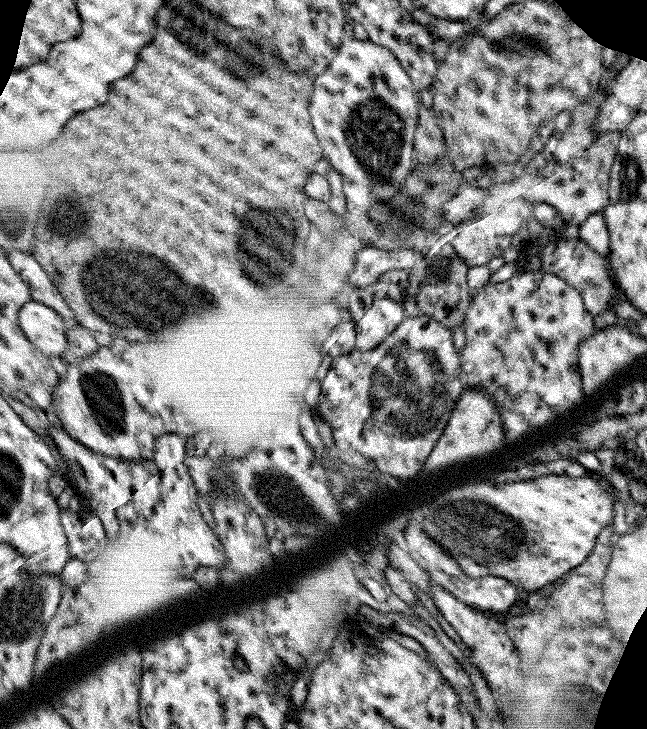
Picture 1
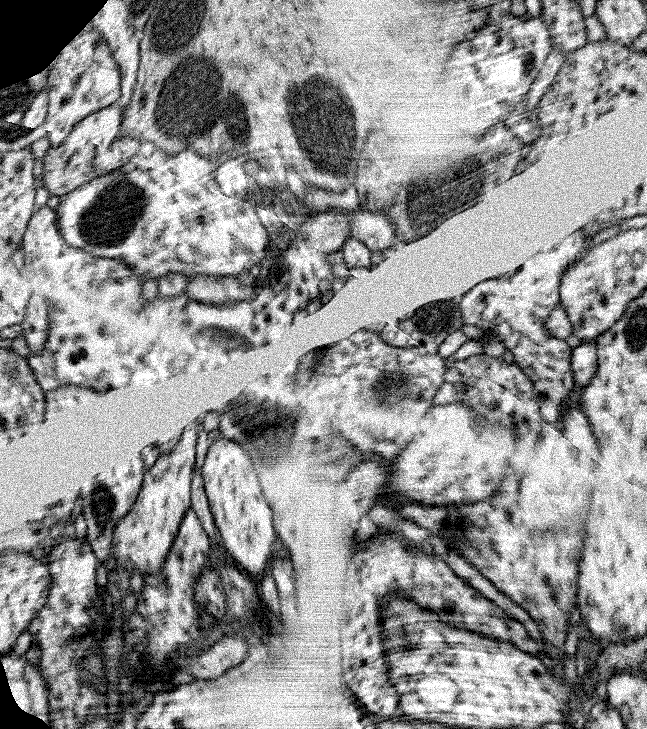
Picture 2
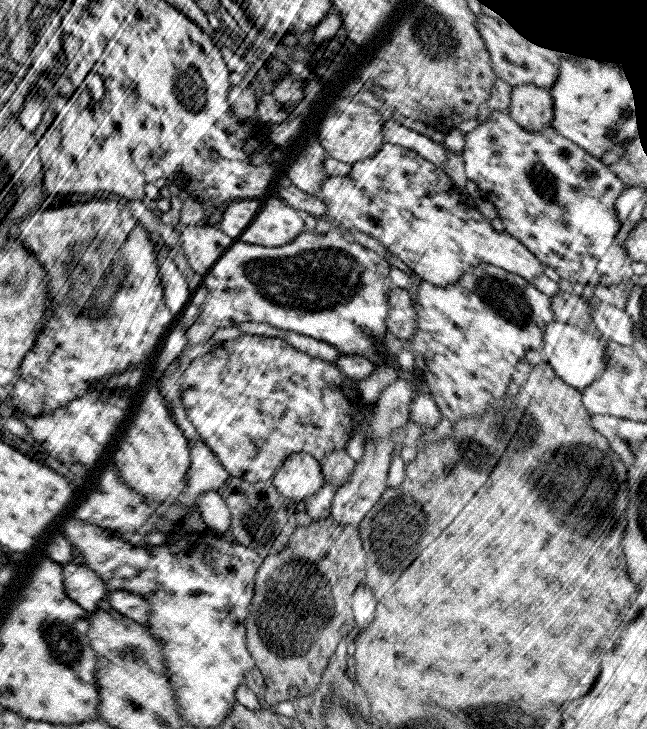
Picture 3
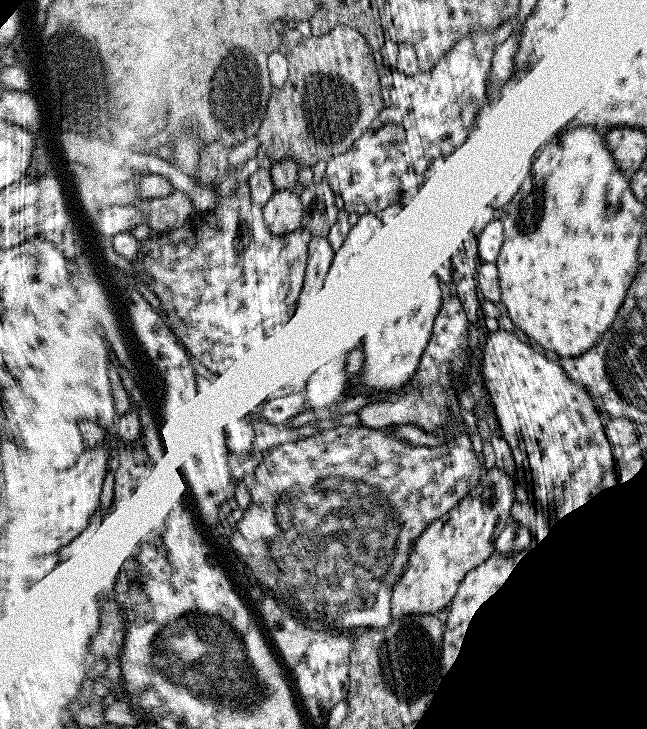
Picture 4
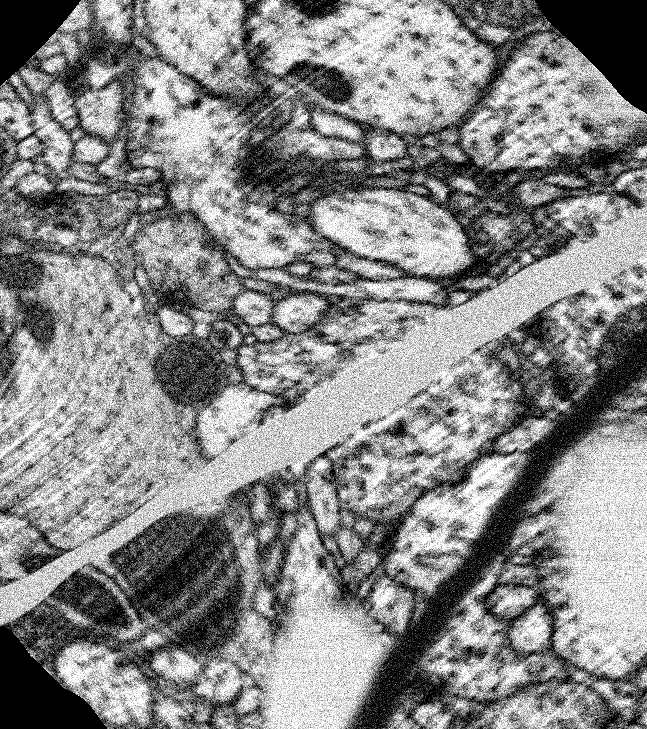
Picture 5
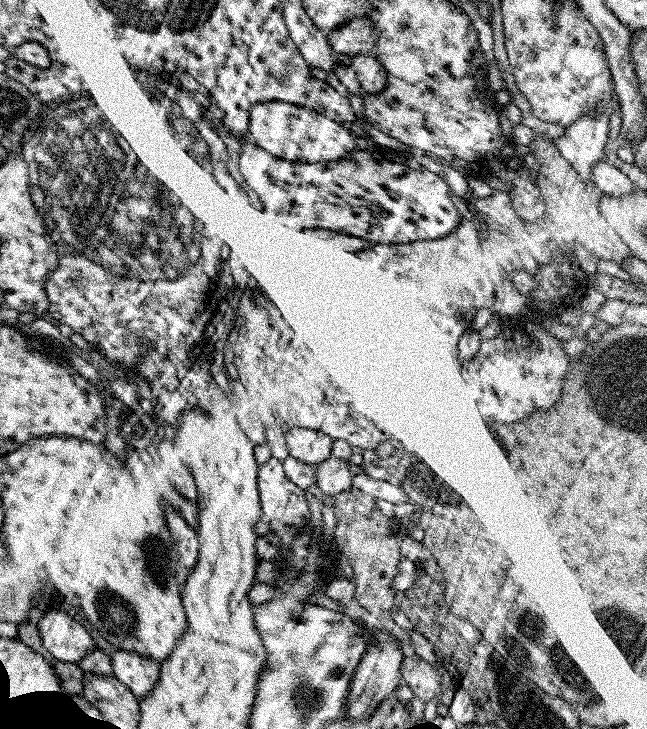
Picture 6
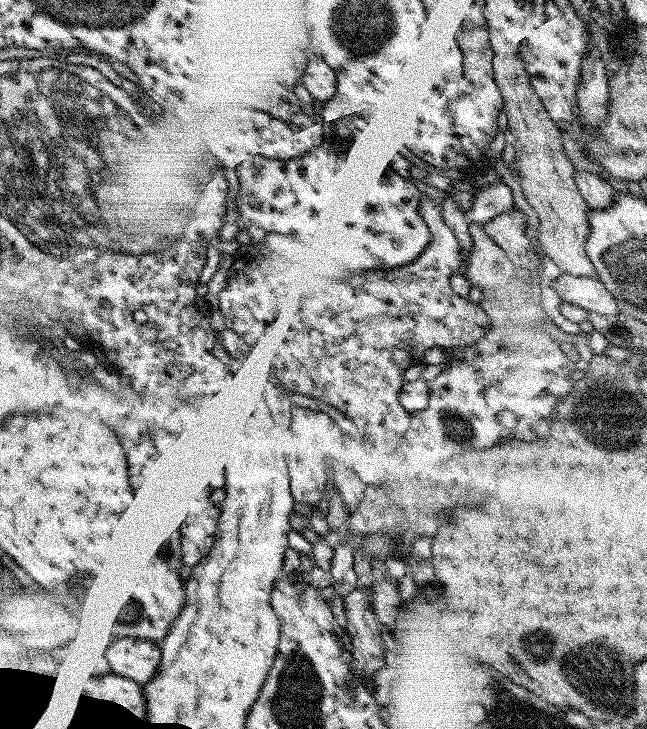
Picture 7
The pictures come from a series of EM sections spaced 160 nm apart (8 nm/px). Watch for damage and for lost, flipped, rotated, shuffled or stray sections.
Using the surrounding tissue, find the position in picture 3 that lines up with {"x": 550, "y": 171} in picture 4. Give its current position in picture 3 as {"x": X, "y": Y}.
{"x": 72, "y": 670}

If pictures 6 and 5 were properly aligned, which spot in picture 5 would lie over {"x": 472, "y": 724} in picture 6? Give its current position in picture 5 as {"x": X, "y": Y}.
{"x": 5, "y": 179}

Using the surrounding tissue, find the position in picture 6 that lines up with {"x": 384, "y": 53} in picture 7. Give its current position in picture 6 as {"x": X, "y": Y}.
{"x": 431, "y": 54}

